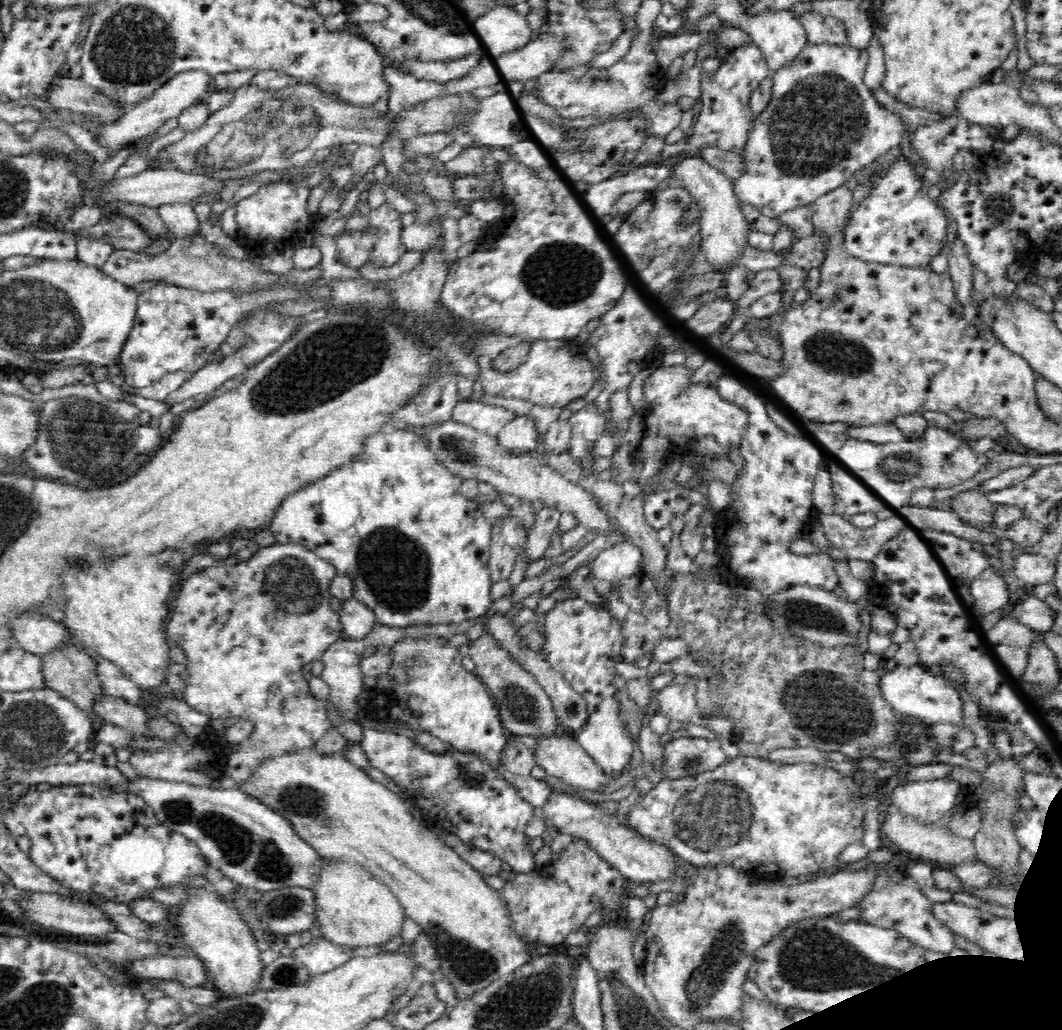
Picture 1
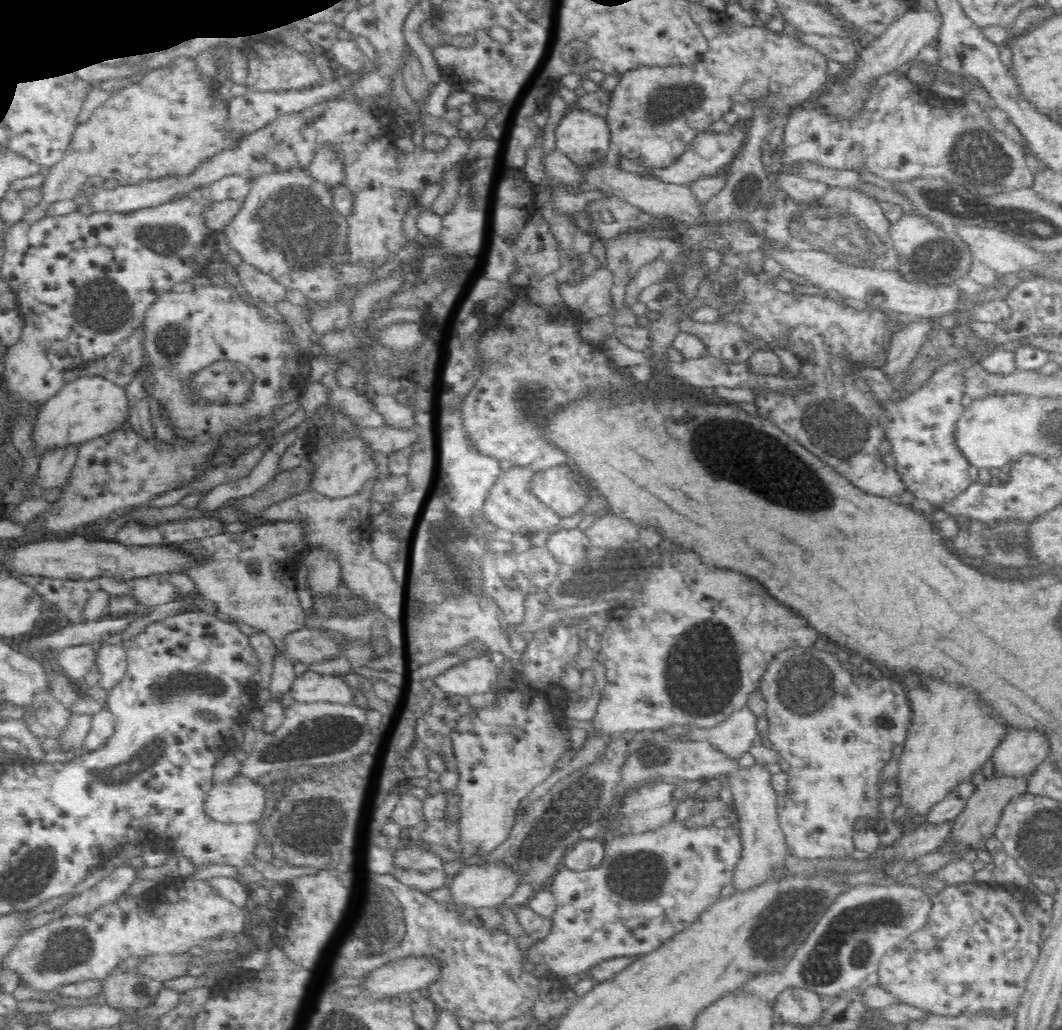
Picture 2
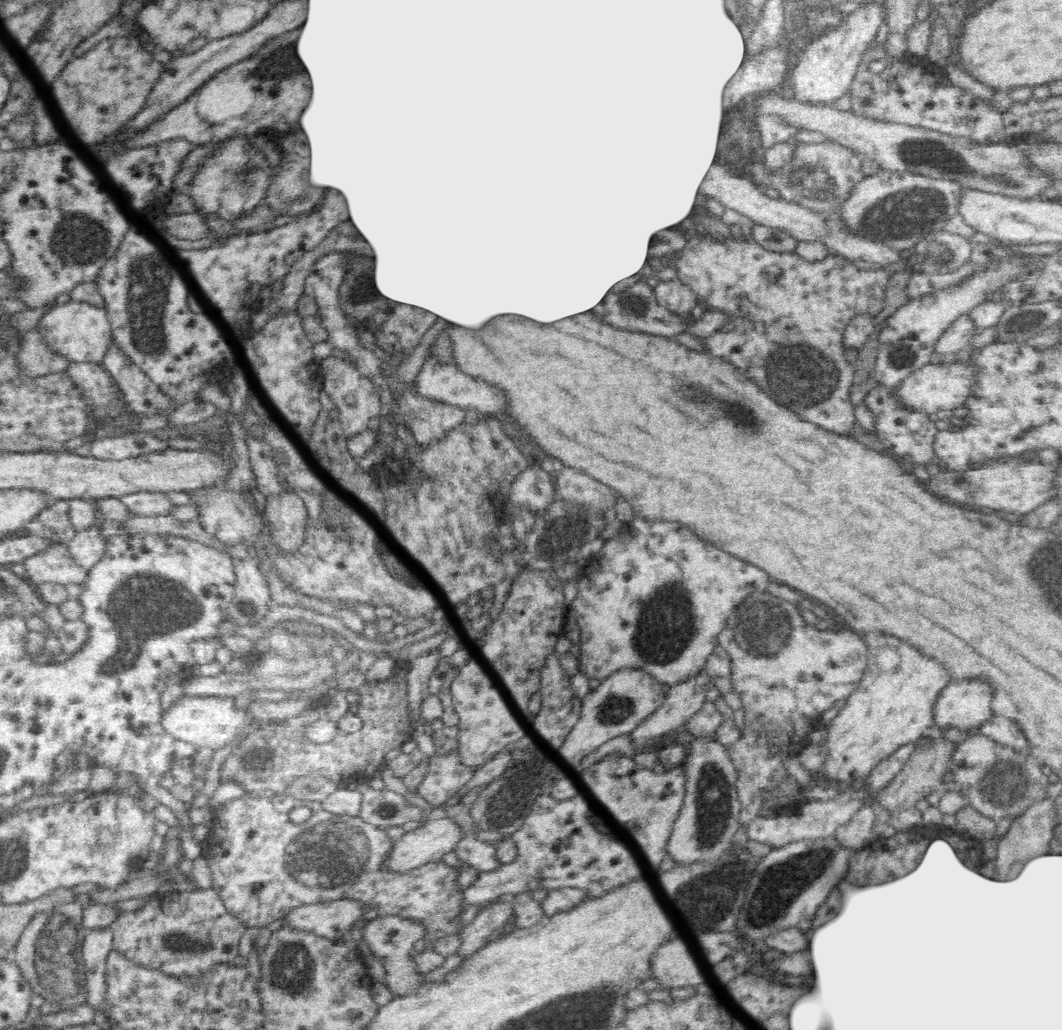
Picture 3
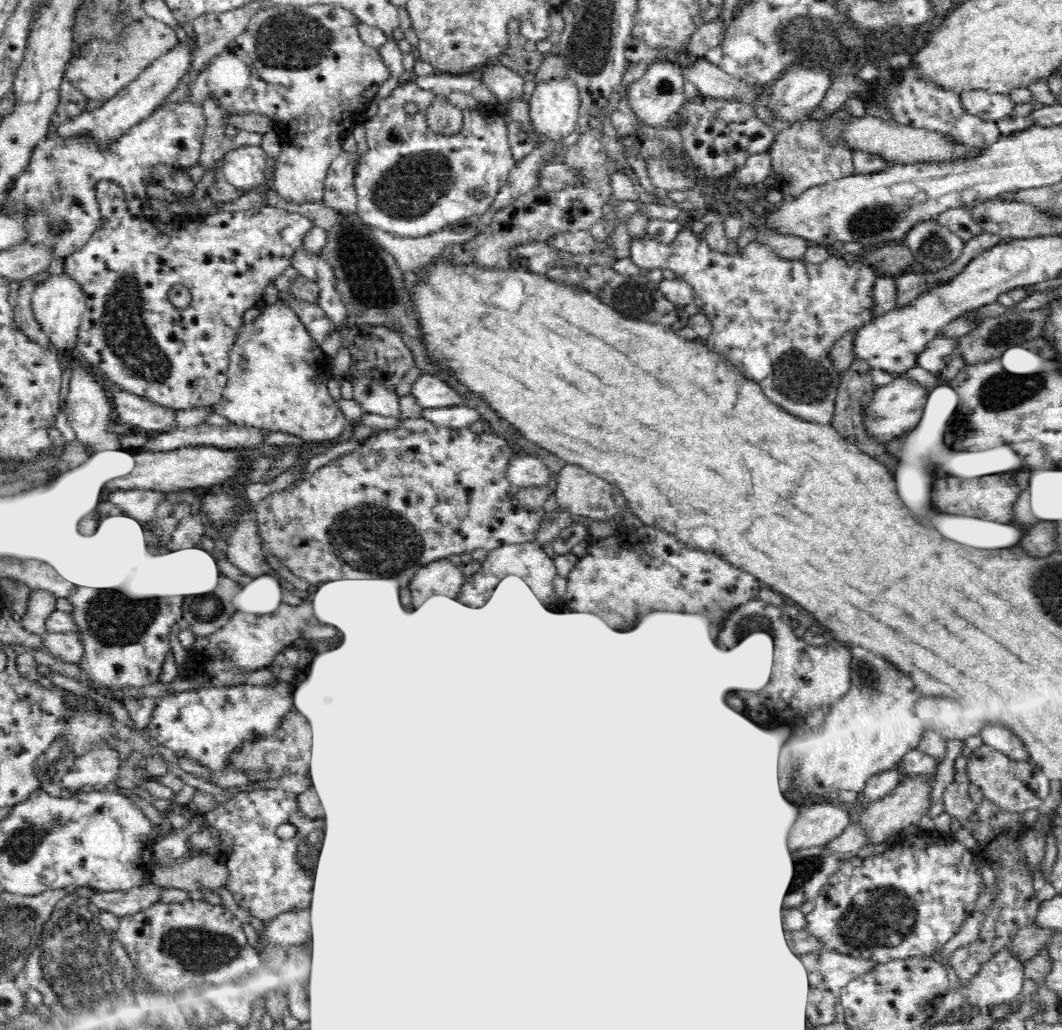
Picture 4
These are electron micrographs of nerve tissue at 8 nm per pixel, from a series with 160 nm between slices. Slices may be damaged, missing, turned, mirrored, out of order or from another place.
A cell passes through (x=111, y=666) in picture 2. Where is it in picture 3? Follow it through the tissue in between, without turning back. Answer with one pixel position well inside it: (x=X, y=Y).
(x=87, y=548)

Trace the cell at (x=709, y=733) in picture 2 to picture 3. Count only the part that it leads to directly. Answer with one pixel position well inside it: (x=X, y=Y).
(x=685, y=699)

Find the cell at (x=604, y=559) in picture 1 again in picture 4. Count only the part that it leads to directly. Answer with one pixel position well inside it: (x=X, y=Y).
(x=436, y=586)

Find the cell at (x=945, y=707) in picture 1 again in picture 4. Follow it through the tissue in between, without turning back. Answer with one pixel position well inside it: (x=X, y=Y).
(x=209, y=724)

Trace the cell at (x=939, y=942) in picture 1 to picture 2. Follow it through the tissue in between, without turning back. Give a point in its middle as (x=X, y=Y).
(x=274, y=1005)

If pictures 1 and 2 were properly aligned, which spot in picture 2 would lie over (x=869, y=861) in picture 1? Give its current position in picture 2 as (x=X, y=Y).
(x=270, y=970)

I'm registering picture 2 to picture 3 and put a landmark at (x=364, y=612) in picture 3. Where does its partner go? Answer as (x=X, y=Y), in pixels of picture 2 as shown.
(x=380, y=665)

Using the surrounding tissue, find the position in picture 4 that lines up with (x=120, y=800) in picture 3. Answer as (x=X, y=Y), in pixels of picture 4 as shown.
(x=115, y=802)

